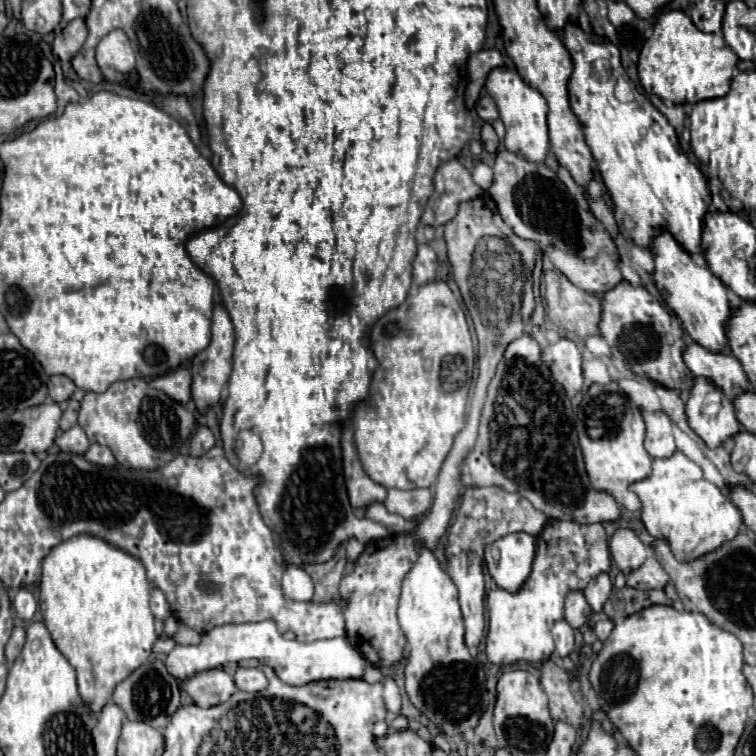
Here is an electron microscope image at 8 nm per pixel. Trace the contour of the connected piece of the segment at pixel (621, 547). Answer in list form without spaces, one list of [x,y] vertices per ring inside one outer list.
[[[618,528],[614,536],[608,542],[612,560],[616,560],[616,566],[620,572],[628,574],[642,566],[642,562],[648,558],[648,548],[640,542],[640,538],[628,530],[628,528]]]

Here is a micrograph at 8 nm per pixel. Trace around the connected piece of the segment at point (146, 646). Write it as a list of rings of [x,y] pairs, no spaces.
[[[74,536],[58,544],[42,562],[40,610],[56,648],[68,658],[78,674],[78,690],[92,712],[100,712],[110,702],[114,688],[140,668],[158,640],[154,616],[150,612],[150,584],[144,566],[134,556],[98,540],[96,536]]]

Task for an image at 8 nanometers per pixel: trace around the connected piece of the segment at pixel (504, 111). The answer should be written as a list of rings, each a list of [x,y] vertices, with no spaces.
[[[508,66],[494,68],[488,74],[486,90],[492,96],[492,100],[496,102],[500,120],[506,126],[506,138],[504,138],[506,150],[510,150],[530,162],[544,162],[544,158],[548,154],[548,124],[546,124],[548,106],[546,106],[544,96],[538,90],[534,90],[532,86],[528,86],[520,78],[516,68],[508,68]]]

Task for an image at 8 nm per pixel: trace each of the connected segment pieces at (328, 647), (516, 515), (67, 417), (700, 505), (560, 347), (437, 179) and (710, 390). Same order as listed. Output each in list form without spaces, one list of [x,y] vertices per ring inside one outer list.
[[[272,620],[256,624],[216,626],[202,636],[202,642],[198,646],[176,646],[166,658],[166,668],[174,678],[184,680],[194,672],[220,668],[228,662],[238,662],[242,658],[256,658],[260,664],[274,668],[276,676],[290,686],[304,686],[318,680],[362,678],[366,668],[364,656],[360,652],[354,652],[354,648],[350,648],[346,638],[330,638],[314,642],[286,640],[282,638]]]
[[[470,486],[464,490],[456,520],[448,534],[446,572],[450,574],[450,578],[454,580],[460,592],[460,608],[466,630],[464,642],[472,654],[476,654],[476,648],[484,636],[484,574],[482,574],[484,546],[486,546],[484,540],[502,538],[504,534],[512,534],[512,532],[530,532],[532,536],[538,536],[546,522],[548,518],[542,512],[538,512],[518,492],[506,492],[498,486],[490,486],[490,488]]]
[[[70,398],[70,400],[68,400],[68,408],[66,408],[64,414],[62,414],[62,422],[60,422],[60,428],[62,428],[62,430],[68,430],[68,428],[72,428],[72,426],[76,424],[78,408],[80,408],[80,404]]]
[[[676,450],[670,458],[654,458],[650,476],[630,484],[630,490],[636,492],[642,502],[642,522],[646,530],[650,532],[650,536],[664,540],[670,546],[676,560],[694,560],[694,556],[712,552],[714,548],[718,548],[718,544],[732,540],[742,524],[742,514],[732,504],[732,500],[718,486],[708,482],[702,474],[702,468],[688,460],[680,450]]]
[[[560,338],[542,350],[542,360],[550,368],[554,380],[566,390],[566,396],[574,396],[582,388],[582,354],[576,342]]]
[[[456,158],[440,164],[434,174],[434,194],[426,204],[422,224],[446,224],[456,216],[460,202],[474,200],[478,198],[478,194],[482,194],[480,186],[472,180],[472,174]]]
[[[696,376],[686,400],[686,418],[690,428],[710,446],[724,444],[740,424],[734,416],[732,400],[710,380]]]

